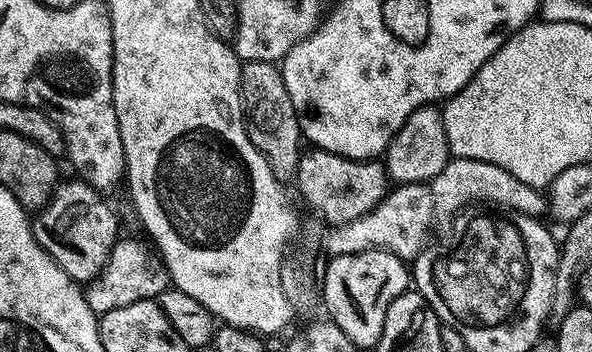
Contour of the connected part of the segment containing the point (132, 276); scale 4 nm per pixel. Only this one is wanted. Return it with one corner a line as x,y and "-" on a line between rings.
118,238
105,268
84,288
87,305
91,305
98,317
111,313
111,309
123,309
123,305
135,305
135,301
157,299
169,290
169,270
156,250
148,242
145,243
137,239

